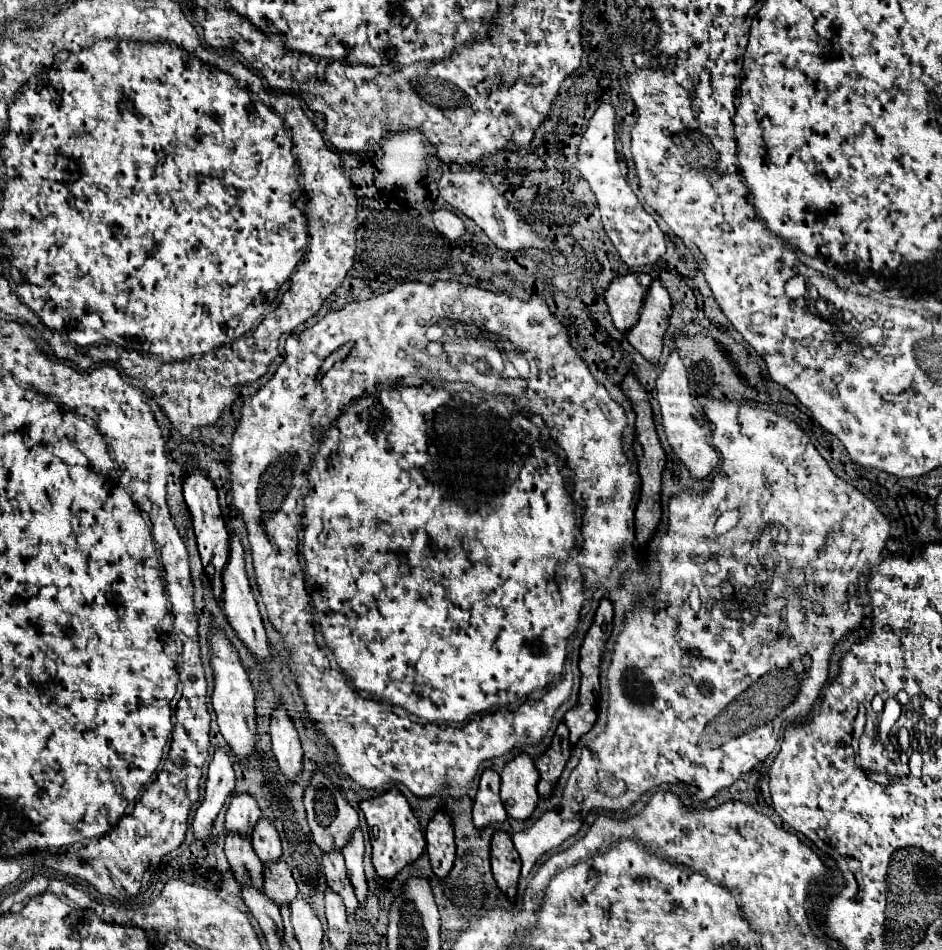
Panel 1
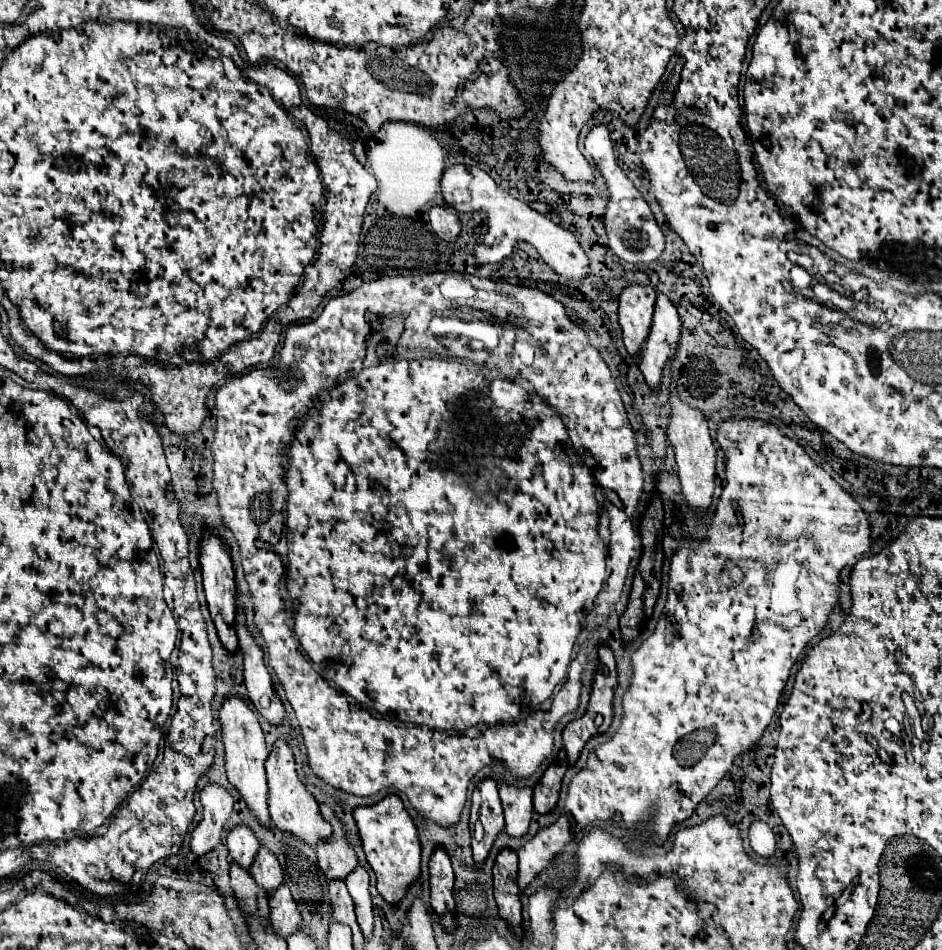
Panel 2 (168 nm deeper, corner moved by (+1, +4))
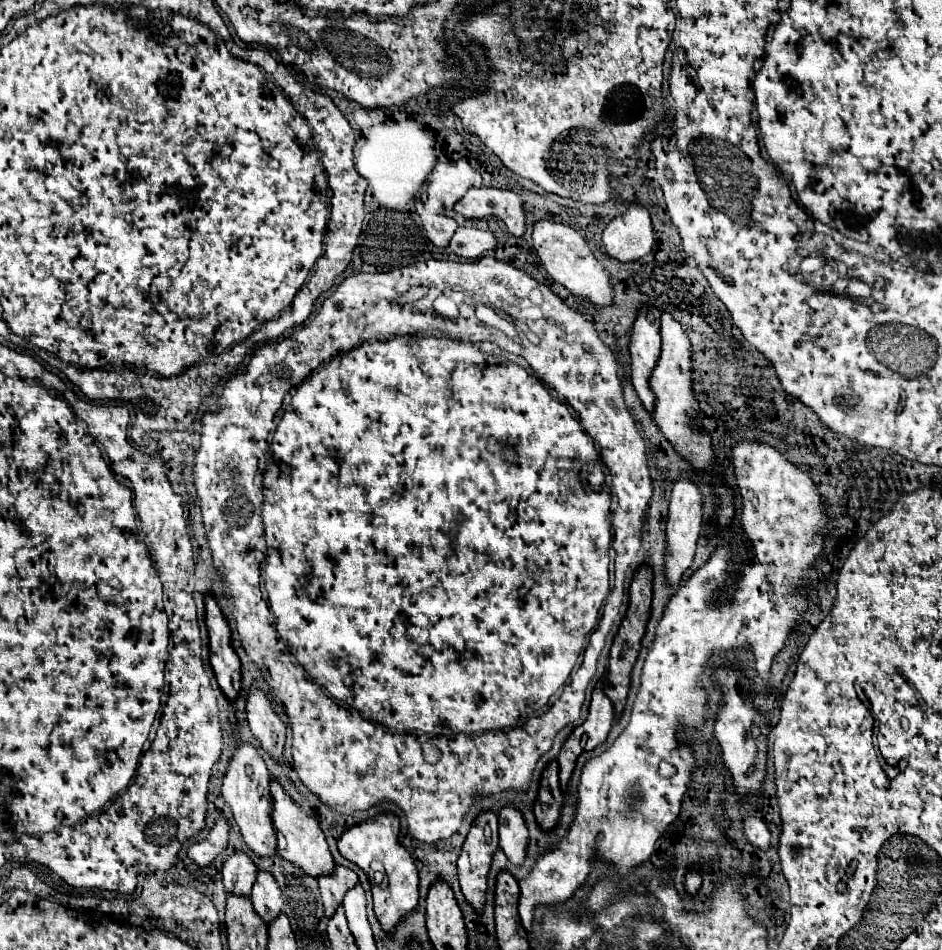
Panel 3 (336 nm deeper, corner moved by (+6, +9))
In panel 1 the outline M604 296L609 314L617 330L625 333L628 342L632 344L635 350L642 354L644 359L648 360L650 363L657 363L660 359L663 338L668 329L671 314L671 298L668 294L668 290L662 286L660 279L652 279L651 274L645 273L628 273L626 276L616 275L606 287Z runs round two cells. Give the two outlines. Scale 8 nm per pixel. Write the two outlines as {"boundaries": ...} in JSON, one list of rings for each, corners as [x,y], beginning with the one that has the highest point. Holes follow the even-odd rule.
{"boundaries":[[[[628,273],[616,275],[606,287],[605,303],[617,330],[626,333],[638,321],[649,286],[651,274]]],[[[653,279],[649,286],[638,321],[625,337],[643,358],[657,363],[663,347],[663,338],[669,326],[671,300],[660,279]]]]}

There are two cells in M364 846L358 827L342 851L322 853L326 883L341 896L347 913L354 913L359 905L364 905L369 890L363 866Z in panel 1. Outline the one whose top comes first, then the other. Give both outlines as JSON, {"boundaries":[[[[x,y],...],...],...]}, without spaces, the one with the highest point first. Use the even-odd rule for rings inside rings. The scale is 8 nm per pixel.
{"boundaries":[[[[358,827],[352,831],[351,838],[348,839],[348,843],[345,844],[341,851],[341,854],[345,858],[348,879],[350,879],[355,890],[356,898],[360,906],[364,905],[367,890],[369,890],[363,866],[364,846],[362,832]]],[[[341,851],[322,853],[322,867],[328,887],[341,896],[347,913],[354,913],[359,903],[350,879],[348,879],[345,858]]]]}

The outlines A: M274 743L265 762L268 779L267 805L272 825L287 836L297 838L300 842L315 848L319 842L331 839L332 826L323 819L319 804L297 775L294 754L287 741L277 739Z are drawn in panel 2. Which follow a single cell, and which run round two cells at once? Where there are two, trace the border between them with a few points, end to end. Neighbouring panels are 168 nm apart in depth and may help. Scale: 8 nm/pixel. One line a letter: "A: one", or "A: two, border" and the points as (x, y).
A: one

